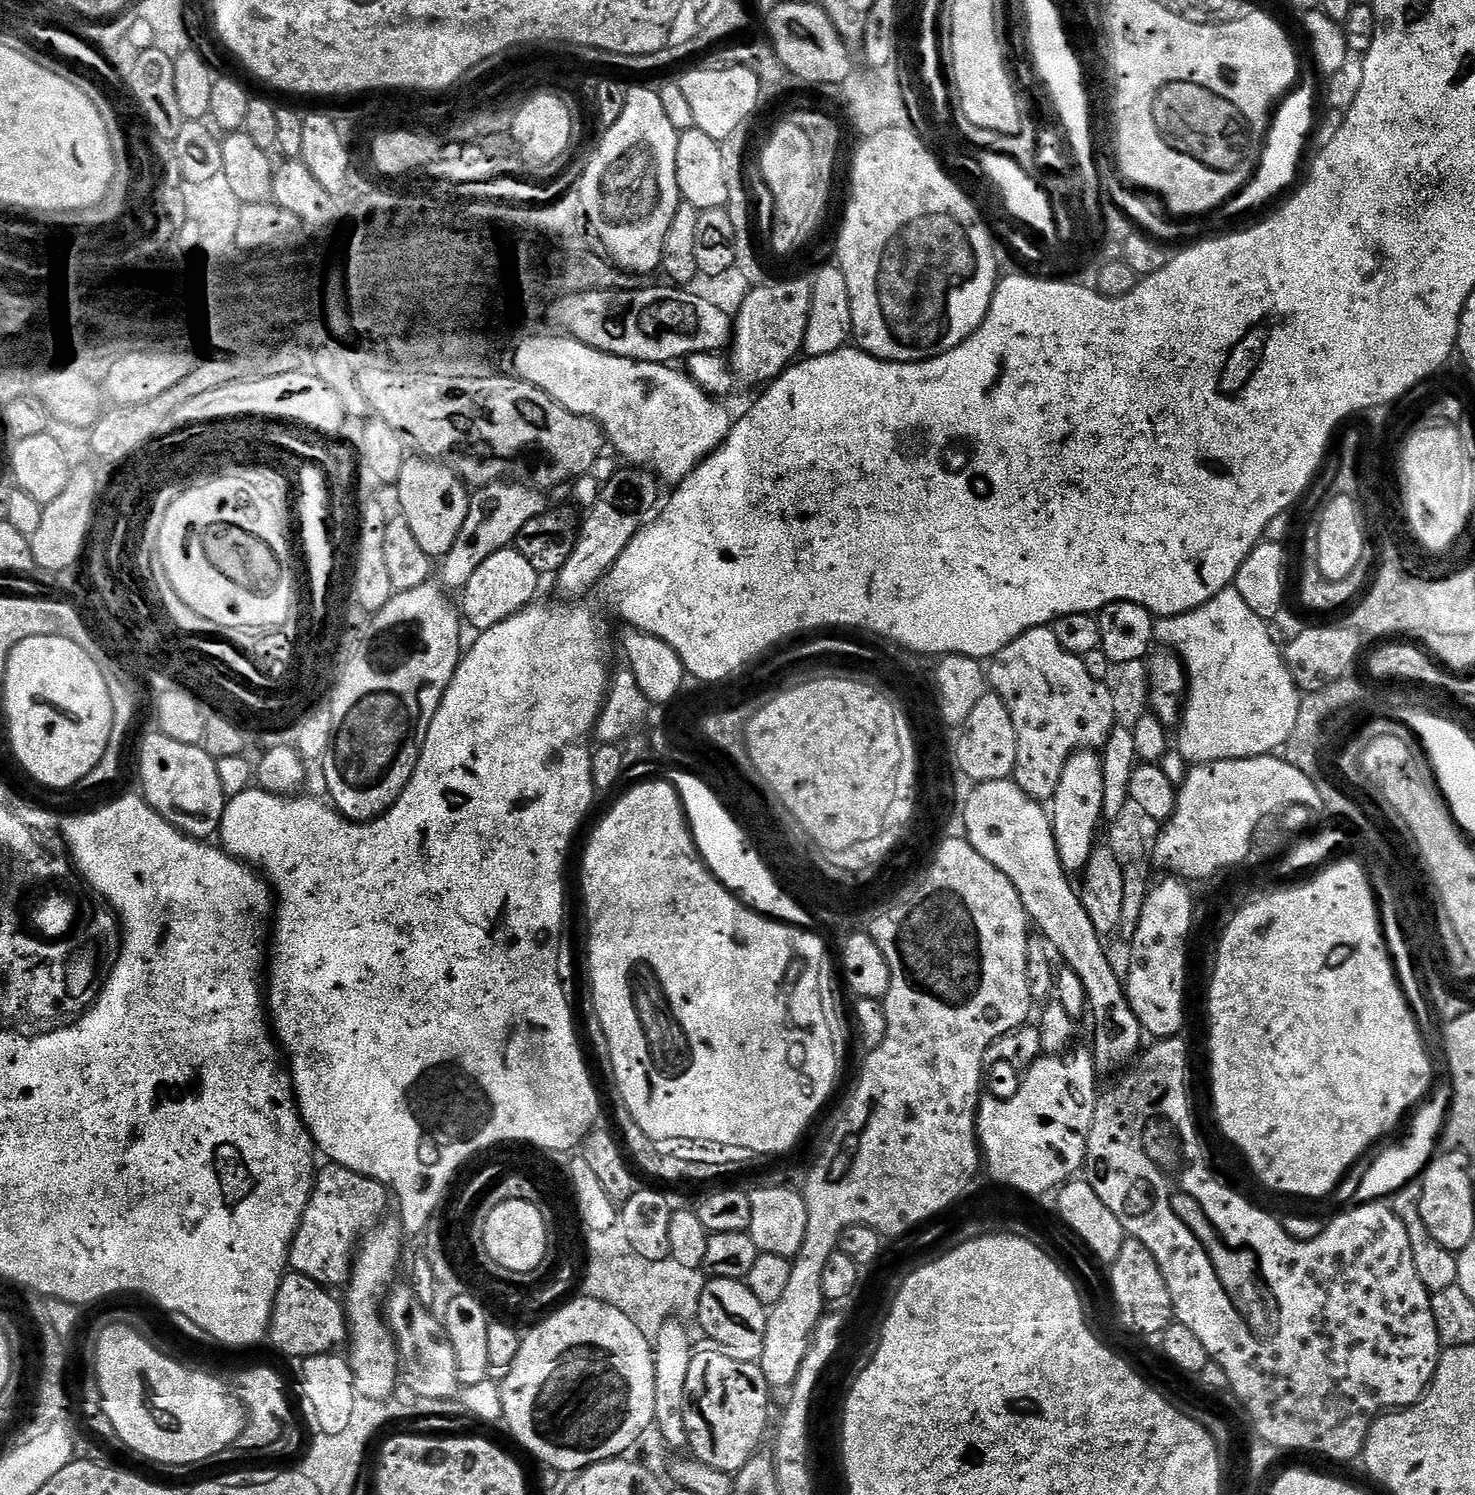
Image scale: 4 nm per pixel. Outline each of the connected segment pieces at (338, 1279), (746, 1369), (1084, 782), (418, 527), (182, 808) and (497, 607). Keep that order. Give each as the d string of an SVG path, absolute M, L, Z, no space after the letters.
M329 1163L327 1167L317 1171L310 1202L288 1251L288 1266L292 1272L317 1280L319 1284L344 1286L352 1275L354 1253L364 1233L387 1213L384 1211L388 1208L390 1192L377 1180L340 1164Z
M707 1338L701 1339L693 1347L692 1361L690 1362L690 1375L686 1377L686 1394L688 1395L688 1405L686 1406L686 1430L688 1431L686 1437L686 1444L692 1447L691 1455L697 1460L701 1460L706 1466L714 1466L714 1470L722 1470L729 1474L735 1474L742 1470L742 1466L746 1466L746 1462L750 1462L750 1458L757 1455L760 1443L764 1440L764 1431L768 1428L768 1392L770 1393L770 1385L766 1374L762 1370L762 1366L755 1359L747 1360L747 1355L741 1354L739 1351L733 1350L719 1344L716 1340Z
M1080 749L1063 767L1062 776L1050 801L1052 829L1059 860L1069 875L1083 873L1096 847L1096 830L1103 821L1104 774L1101 755L1093 749Z
M427 458L415 459L405 459L400 471L399 511L410 522L410 530L414 530L414 538L418 538L422 550L430 557L442 558L452 549L462 522L466 522L470 492L464 481L444 464Z
M156 730L153 731L153 736L148 736L140 744L140 784L142 795L148 804L151 805L156 812L162 814L162 818L166 818L174 827L180 829L181 832L187 833L188 836L195 836L197 838L212 838L219 833L220 823L222 822L222 814L224 813L224 805L226 797L222 790L222 781L218 778L218 766L216 765L216 756L213 755L209 749L198 744L187 744L186 742L178 742L174 738L164 735L163 732Z
M509 546L490 554L490 558L486 558L486 562L482 562L482 566L478 566L478 570L474 570L470 582L466 582L466 586L462 590L461 596L464 597L458 600L458 604L462 609L463 619L467 623L469 620L476 630L498 626L498 622L510 618L537 599L536 591L540 588L540 580L542 580L541 573L536 572L534 566L530 566L530 562L526 562L526 558L522 558L522 554L516 551L515 547Z

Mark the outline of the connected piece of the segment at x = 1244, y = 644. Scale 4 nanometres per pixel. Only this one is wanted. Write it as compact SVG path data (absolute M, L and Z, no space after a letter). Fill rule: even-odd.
M1236 587L1223 588L1210 602L1194 610L1157 619L1155 626L1155 639L1179 656L1188 673L1188 695L1178 725L1178 749L1189 765L1245 760L1283 749L1298 722L1302 692L1291 676L1281 645L1271 638L1269 625L1242 602L1242 594L1238 594Z

